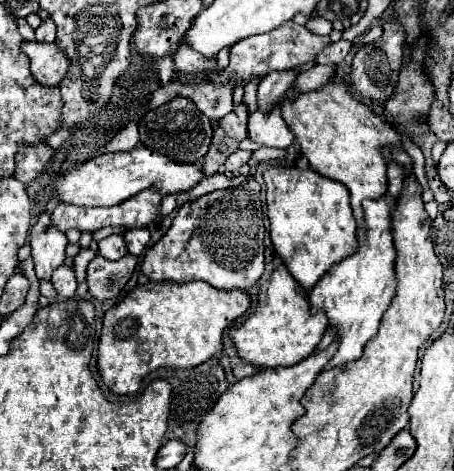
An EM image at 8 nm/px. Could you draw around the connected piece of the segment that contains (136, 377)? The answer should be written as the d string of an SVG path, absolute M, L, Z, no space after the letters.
M205 281L137 285L103 317L97 369L115 395L135 395L145 375L161 369L193 369L223 351L223 331L249 309L245 291L221 291Z

